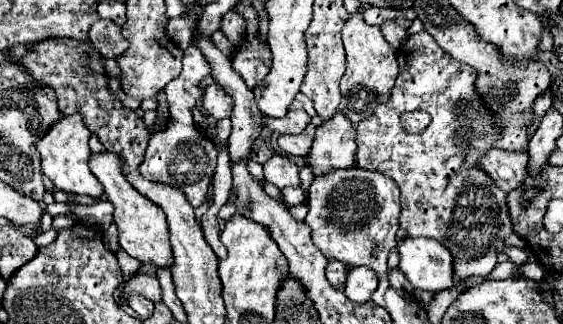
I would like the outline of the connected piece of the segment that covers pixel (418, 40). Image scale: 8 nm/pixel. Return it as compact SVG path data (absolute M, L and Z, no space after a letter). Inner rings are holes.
M428 32L408 36L396 52L400 62L400 74L390 100L378 106L370 118L358 122L356 130L356 164L370 168L392 178L402 192L400 228L410 236L428 236L438 240L450 250L454 258L454 280L466 280L470 276L488 276L498 264L498 254L506 248L506 238L514 234L510 220L506 192L480 168L480 158L500 140L500 128L496 114L484 104L476 92L476 70L468 64L452 60ZM412 110L426 110L432 120L422 134L408 134L400 126L400 114Z

